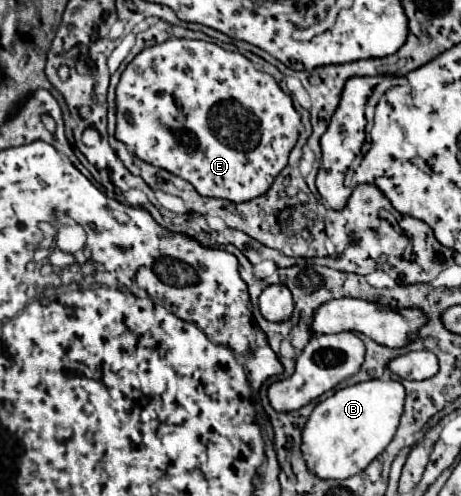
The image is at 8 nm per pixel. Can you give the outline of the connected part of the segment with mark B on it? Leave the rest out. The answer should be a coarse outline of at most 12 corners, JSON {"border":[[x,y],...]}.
{"border":[[367,380],[319,402],[301,454],[321,480],[363,472],[393,440],[405,388]]}

